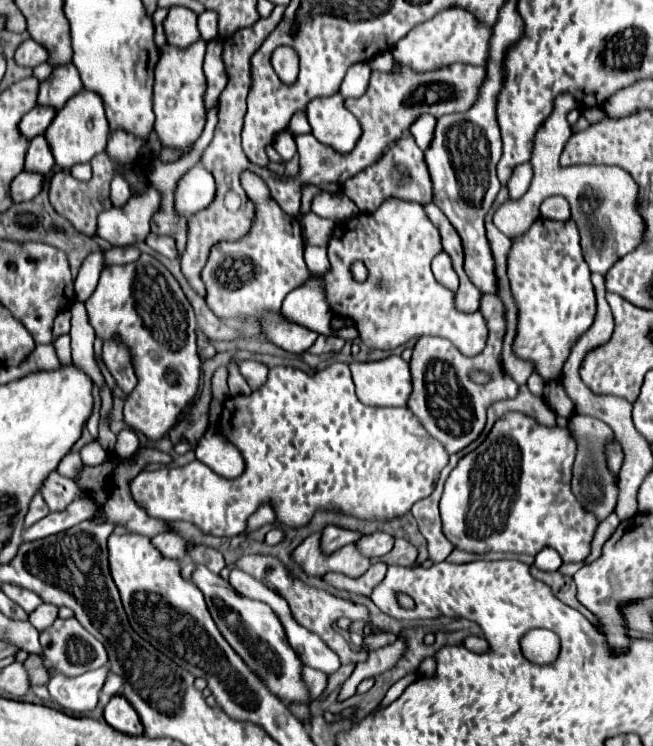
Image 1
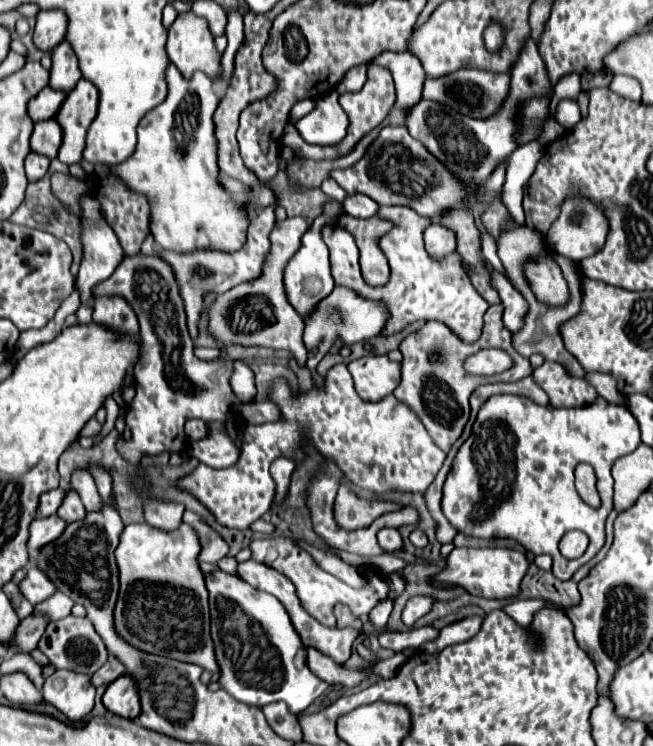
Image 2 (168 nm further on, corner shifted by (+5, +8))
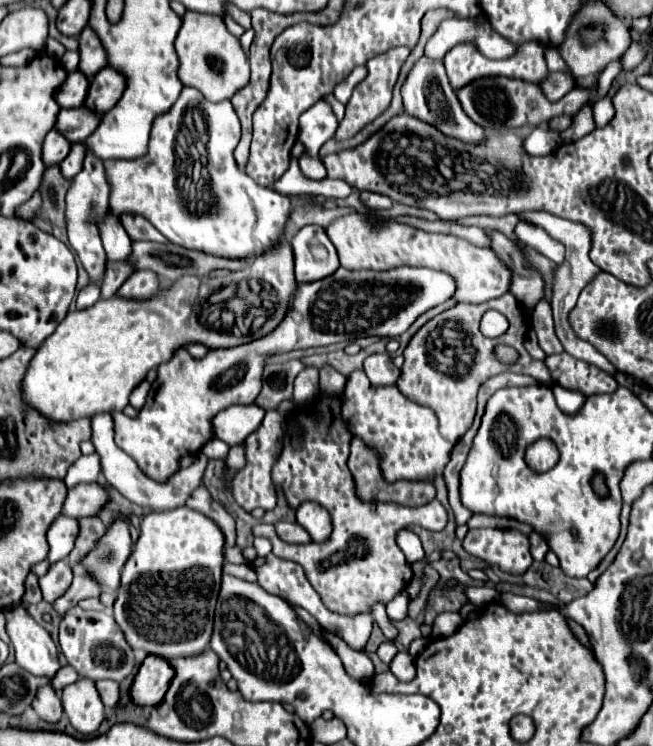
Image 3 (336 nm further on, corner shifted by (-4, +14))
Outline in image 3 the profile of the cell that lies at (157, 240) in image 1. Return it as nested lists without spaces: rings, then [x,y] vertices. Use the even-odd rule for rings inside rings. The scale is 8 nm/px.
[[[183,88],[181,90],[181,96],[177,98],[177,102],[173,104],[173,108],[159,116],[155,122],[153,122],[153,130],[151,130],[151,140],[149,140],[149,152],[143,156],[143,158],[133,158],[133,160],[105,160],[105,170],[107,170],[107,180],[111,184],[111,198],[109,198],[109,204],[111,204],[111,212],[115,212],[117,218],[121,218],[123,214],[139,214],[143,218],[147,218],[155,228],[159,228],[163,232],[163,236],[167,236],[173,244],[179,244],[183,248],[191,248],[191,250],[201,250],[201,252],[211,252],[215,256],[221,256],[221,258],[255,258],[259,252],[263,254],[265,250],[273,248],[279,244],[283,232],[285,232],[285,226],[287,226],[287,220],[289,220],[289,214],[291,214],[291,200],[271,188],[265,188],[265,186],[259,186],[255,180],[251,180],[247,174],[241,174],[241,170],[237,168],[235,164],[235,158],[233,158],[233,150],[235,146],[239,144],[239,138],[241,138],[241,126],[239,126],[239,118],[231,106],[231,102],[207,102],[195,88]]]

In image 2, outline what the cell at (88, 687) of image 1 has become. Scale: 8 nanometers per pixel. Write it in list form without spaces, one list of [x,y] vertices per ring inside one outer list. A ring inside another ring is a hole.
[[[56,670],[44,680],[42,688],[44,700],[54,704],[72,722],[82,720],[92,710],[94,694],[96,688],[90,682],[90,676],[82,676],[80,672],[70,670]]]

